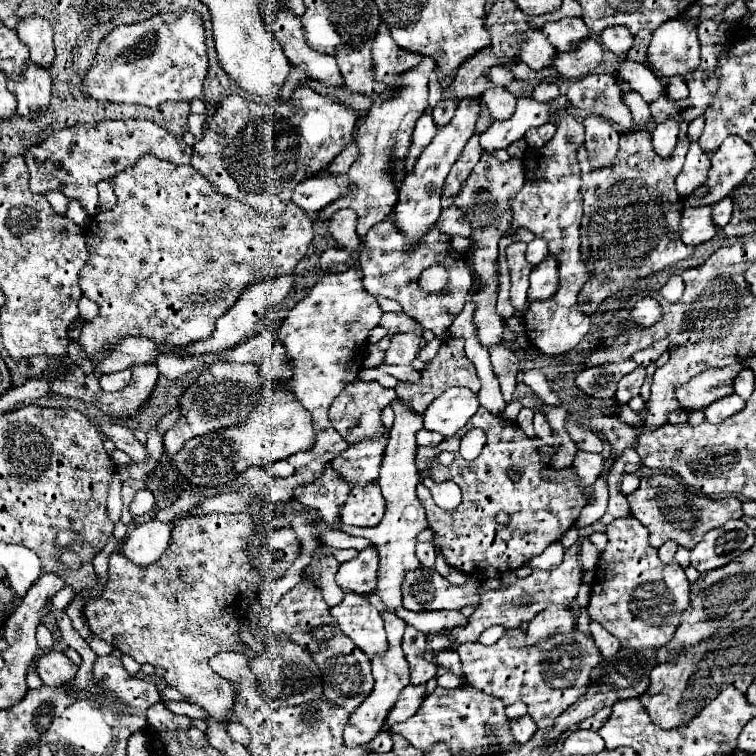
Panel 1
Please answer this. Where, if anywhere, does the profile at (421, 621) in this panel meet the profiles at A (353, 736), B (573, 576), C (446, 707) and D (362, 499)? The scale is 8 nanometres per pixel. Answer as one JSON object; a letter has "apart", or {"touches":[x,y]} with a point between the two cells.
{"A":{"touches":[399,617]},"B":{"touches":[461,626]},"C":"apart","D":"apart"}

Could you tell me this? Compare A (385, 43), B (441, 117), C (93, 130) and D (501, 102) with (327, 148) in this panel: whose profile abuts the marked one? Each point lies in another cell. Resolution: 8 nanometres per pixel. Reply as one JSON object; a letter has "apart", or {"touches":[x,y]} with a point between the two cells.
{"A":"apart","B":"apart","C":{"touches":[191,156]},"D":"apart"}

